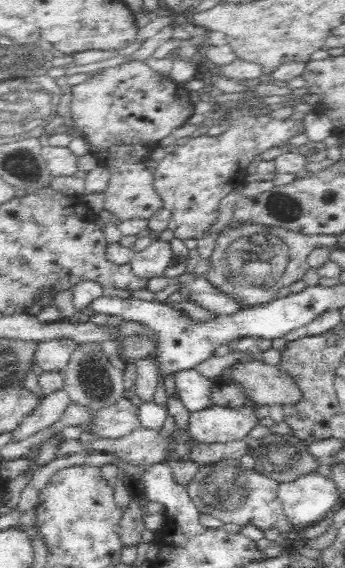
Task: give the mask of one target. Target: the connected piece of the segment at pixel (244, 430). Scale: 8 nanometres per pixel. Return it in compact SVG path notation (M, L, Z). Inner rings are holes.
M210 405L206 409L189 412L189 420L185 437L200 444L226 444L239 440L245 441L251 430L259 425L259 418L254 409L245 406L227 408Z

